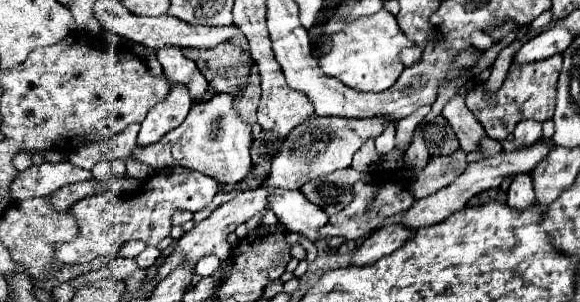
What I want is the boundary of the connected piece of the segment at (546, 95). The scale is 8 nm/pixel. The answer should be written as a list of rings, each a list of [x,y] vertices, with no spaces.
[[[562,55],[548,57],[544,61],[534,61],[532,65],[512,67],[504,85],[492,97],[484,95],[484,87],[476,85],[466,93],[466,105],[474,113],[474,117],[482,123],[484,131],[492,139],[506,139],[508,133],[514,131],[514,125],[524,119],[544,121],[552,119],[554,113],[554,97],[556,97],[556,81],[562,67]]]

